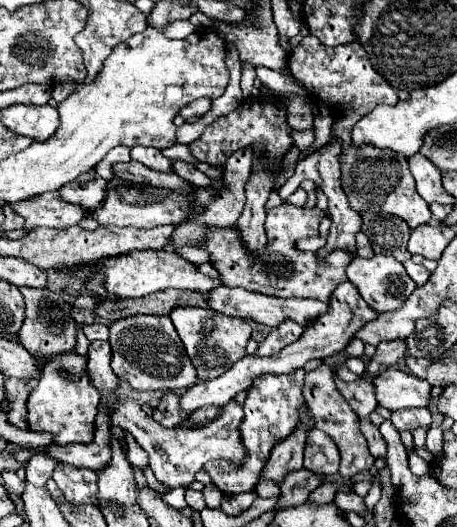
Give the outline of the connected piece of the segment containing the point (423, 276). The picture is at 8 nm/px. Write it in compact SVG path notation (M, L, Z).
M406 260L406 262L404 262L404 268L406 268L408 276L410 276L418 286L422 286L422 284L430 278L430 272L428 272L422 264L414 264L412 260Z

